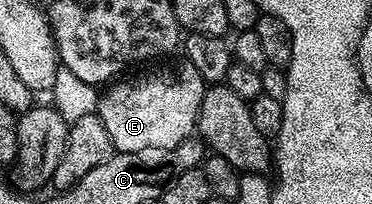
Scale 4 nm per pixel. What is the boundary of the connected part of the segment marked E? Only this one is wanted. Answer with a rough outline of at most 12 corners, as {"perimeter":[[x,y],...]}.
{"perimeter":[[180,63],[118,79],[96,115],[117,152],[194,135],[207,85]]}

